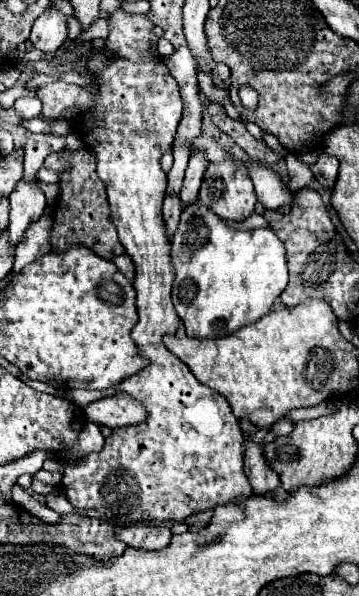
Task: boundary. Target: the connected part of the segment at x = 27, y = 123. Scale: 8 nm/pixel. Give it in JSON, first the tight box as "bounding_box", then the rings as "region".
{"bounding_box":[22,115,52,133],"region":[[[38,115],[38,117],[32,117],[32,119],[24,119],[22,125],[30,131],[30,133],[50,133],[52,129],[52,121]]]}

